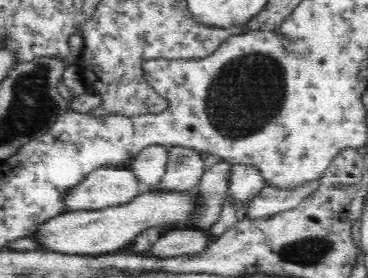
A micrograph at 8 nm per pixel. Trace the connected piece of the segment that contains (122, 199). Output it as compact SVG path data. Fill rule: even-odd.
M107 166L90 172L61 197L65 212L94 211L127 204L142 189L131 168Z

